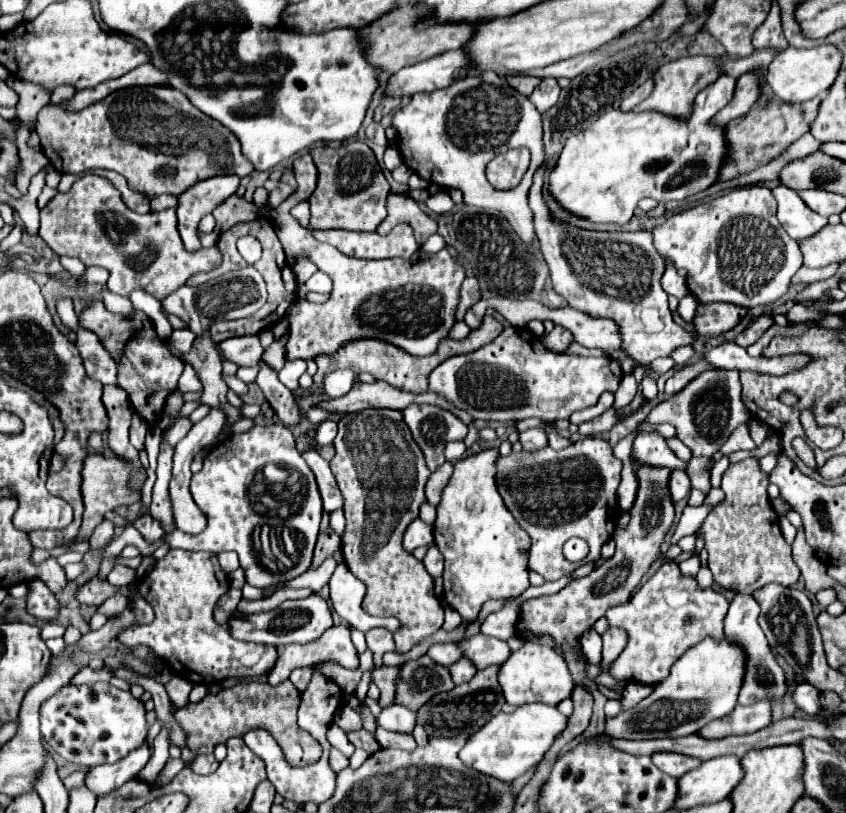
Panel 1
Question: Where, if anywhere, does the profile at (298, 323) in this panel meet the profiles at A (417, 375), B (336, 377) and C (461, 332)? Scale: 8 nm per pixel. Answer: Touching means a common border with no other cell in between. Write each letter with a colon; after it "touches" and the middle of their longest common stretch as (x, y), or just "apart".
A: touches (384, 342)
B: apart
C: touches (450, 328)

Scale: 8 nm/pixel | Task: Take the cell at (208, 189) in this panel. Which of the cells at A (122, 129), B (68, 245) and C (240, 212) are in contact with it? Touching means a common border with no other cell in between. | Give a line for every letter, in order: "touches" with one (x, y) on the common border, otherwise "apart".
A: touches (209, 178)
B: touches (177, 227)
C: touches (222, 202)

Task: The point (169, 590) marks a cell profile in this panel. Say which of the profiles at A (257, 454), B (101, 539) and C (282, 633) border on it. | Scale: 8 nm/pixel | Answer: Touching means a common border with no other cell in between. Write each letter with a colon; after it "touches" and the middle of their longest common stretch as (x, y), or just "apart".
A: touches (194, 550)
B: apart
C: touches (248, 641)

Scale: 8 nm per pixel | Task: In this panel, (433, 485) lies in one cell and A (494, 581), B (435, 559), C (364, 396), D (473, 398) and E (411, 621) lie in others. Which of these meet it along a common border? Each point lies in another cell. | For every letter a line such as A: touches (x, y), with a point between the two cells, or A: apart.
A: touches (446, 483)
B: apart
C: apart
D: apart
E: touches (424, 486)

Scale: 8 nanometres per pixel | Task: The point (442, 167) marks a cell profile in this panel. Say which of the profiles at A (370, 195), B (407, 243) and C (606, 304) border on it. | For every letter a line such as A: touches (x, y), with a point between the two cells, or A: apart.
A: apart
B: apart
C: touches (528, 203)

